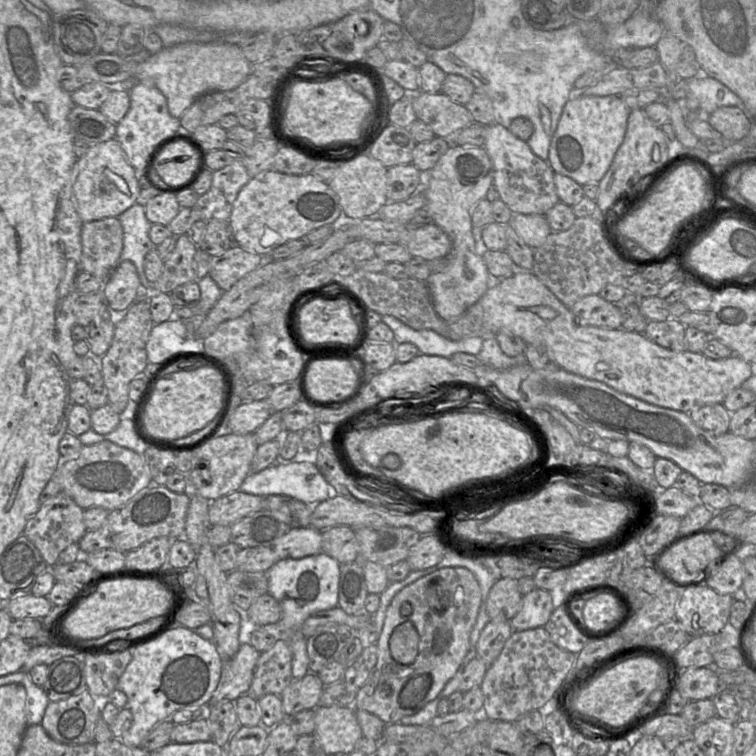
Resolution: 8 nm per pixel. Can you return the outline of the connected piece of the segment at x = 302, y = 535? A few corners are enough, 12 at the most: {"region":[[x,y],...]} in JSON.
{"region":[[293,527],[273,545],[277,559],[322,552],[321,531]]}

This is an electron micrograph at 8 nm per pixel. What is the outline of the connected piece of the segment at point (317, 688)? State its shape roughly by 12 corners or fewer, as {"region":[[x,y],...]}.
{"region":[[308,672],[280,694],[285,715],[317,708],[324,686]]}

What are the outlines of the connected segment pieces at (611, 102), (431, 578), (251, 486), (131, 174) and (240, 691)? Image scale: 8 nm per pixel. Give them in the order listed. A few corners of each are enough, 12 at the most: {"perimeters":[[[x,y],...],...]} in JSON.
{"perimeters":[[[619,95],[570,98],[553,171],[599,183],[624,140]],[[440,568],[387,608],[354,709],[387,725],[434,700],[481,601]],[[309,457],[250,473],[239,490],[312,506],[333,496]],[[115,139],[75,164],[83,222],[119,217],[137,202],[138,175]],[[243,642],[223,661],[208,706],[248,692],[260,653]]]}

